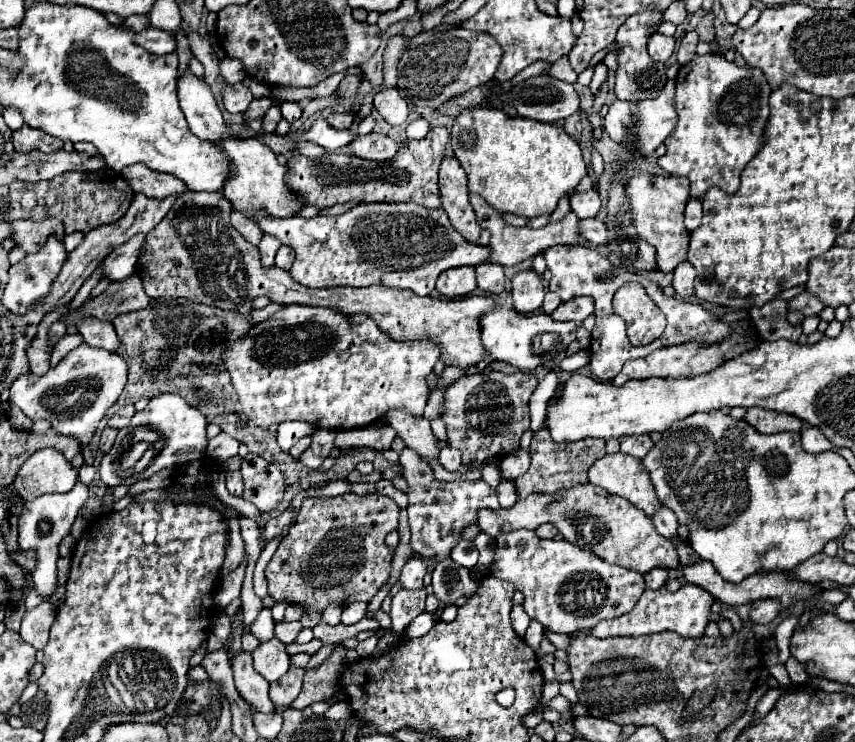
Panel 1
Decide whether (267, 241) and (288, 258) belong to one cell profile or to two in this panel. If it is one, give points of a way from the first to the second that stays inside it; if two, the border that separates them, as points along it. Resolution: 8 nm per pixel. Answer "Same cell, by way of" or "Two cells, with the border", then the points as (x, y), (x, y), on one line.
Two cells, with the border (275, 265), (276, 252), (280, 249), (281, 245)

